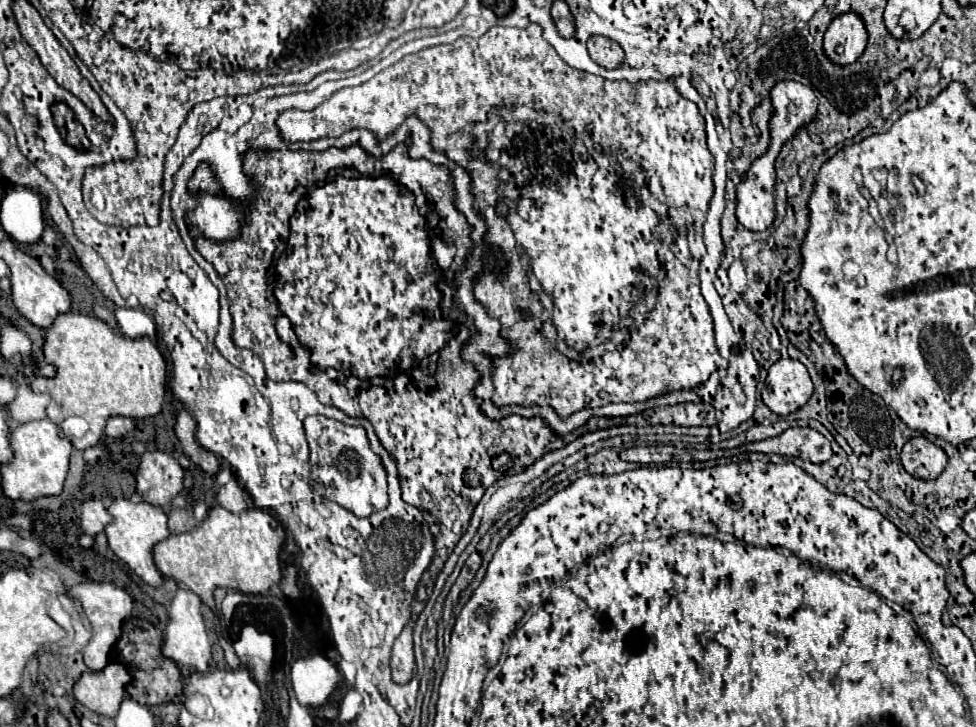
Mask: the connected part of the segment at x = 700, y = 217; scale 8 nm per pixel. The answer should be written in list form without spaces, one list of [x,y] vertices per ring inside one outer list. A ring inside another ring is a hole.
[[[531,25],[531,27],[525,27],[525,29],[493,27],[493,29],[489,29],[489,31],[487,31],[483,37],[479,37],[479,39],[459,37],[459,39],[453,41],[453,43],[435,45],[435,47],[427,47],[427,49],[433,49],[433,55],[423,55],[423,57],[417,57],[417,59],[405,55],[399,63],[383,69],[383,71],[377,73],[373,79],[369,79],[369,81],[365,81],[365,83],[361,83],[361,85],[357,85],[357,87],[343,87],[343,89],[339,89],[335,95],[331,95],[327,101],[323,101],[323,103],[321,103],[319,107],[315,107],[313,111],[297,111],[297,109],[291,109],[291,111],[281,113],[279,119],[277,119],[277,125],[279,125],[279,129],[281,129],[283,139],[285,139],[285,141],[313,141],[313,139],[321,139],[321,137],[339,137],[341,133],[345,133],[345,131],[349,131],[349,129],[355,129],[355,127],[371,129],[371,131],[377,135],[377,139],[385,139],[389,133],[393,133],[393,131],[405,121],[407,115],[413,115],[413,113],[415,113],[415,115],[419,115],[419,119],[421,119],[427,127],[431,127],[431,131],[433,131],[433,147],[439,149],[439,151],[443,151],[449,159],[453,159],[455,163],[459,163],[459,165],[463,165],[465,169],[471,171],[471,175],[473,175],[473,193],[475,193],[475,195],[495,195],[495,181],[491,183],[491,175],[489,175],[489,173],[483,173],[483,167],[487,165],[487,161],[485,161],[483,153],[481,153],[479,149],[475,149],[473,125],[487,121],[489,115],[491,115],[491,109],[493,109],[495,105],[503,105],[503,107],[509,107],[509,105],[525,105],[525,107],[531,107],[531,109],[535,109],[535,111],[557,113],[571,131],[587,131],[587,133],[591,133],[591,139],[593,139],[597,145],[601,145],[603,151],[609,151],[609,153],[613,153],[613,155],[623,153],[625,159],[633,159],[633,161],[645,171],[649,191],[651,191],[661,203],[665,203],[665,205],[669,207],[669,217],[671,217],[675,223],[679,221],[679,233],[677,233],[679,237],[671,243],[671,253],[675,255],[675,259],[701,259],[701,257],[703,257],[705,245],[703,245],[703,239],[701,239],[701,227],[703,227],[703,221],[705,221],[705,215],[707,215],[707,209],[709,209],[709,201],[711,201],[711,195],[713,195],[713,179],[711,179],[711,177],[713,177],[713,155],[711,155],[711,151],[707,149],[705,121],[703,121],[697,105],[691,103],[691,101],[687,101],[687,99],[677,91],[677,87],[675,87],[675,83],[673,83],[671,79],[667,79],[667,81],[653,81],[653,79],[649,79],[649,81],[639,81],[639,83],[633,85],[633,83],[629,83],[629,81],[607,81],[607,79],[597,77],[597,75],[589,75],[589,73],[583,73],[583,71],[575,71],[575,69],[571,69],[571,67],[557,55],[557,51],[541,37],[541,27],[539,27],[539,25]]]

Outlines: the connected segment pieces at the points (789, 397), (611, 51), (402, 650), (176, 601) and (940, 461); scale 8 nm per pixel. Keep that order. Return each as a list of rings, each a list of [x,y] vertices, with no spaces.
[[[779,359],[771,365],[763,403],[777,415],[789,415],[803,407],[813,395],[813,381],[805,365],[797,359]]]
[[[593,35],[593,37],[589,37],[587,49],[589,49],[591,59],[593,59],[597,65],[605,67],[605,69],[615,69],[615,67],[619,67],[619,65],[623,63],[623,57],[625,57],[625,55],[623,55],[623,49],[621,49],[615,41],[611,41],[611,39],[603,37],[603,35]]]
[[[407,625],[403,633],[397,637],[391,653],[391,673],[393,681],[405,685],[411,681],[415,671],[415,657],[413,657],[413,629]]]
[[[177,589],[173,601],[167,605],[167,613],[169,613],[169,623],[163,633],[163,649],[161,649],[163,655],[175,663],[189,665],[197,671],[207,671],[211,661],[211,643],[201,617],[201,599],[193,591]]]
[[[913,437],[903,445],[901,463],[913,477],[937,479],[947,465],[947,455],[927,437]]]

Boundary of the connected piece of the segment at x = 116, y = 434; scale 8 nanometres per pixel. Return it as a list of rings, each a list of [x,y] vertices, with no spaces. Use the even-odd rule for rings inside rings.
[[[111,417],[105,425],[105,433],[111,439],[121,439],[123,435],[127,435],[133,429],[135,429],[135,423],[129,417]]]

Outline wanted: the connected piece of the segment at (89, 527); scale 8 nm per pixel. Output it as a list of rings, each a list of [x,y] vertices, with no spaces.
[[[85,499],[81,503],[81,531],[85,535],[97,535],[111,523],[111,515],[99,499]]]

